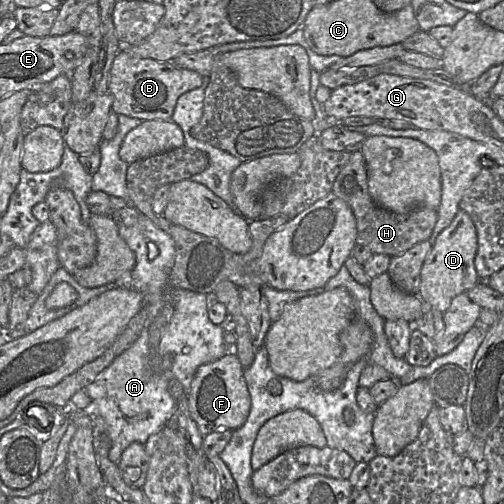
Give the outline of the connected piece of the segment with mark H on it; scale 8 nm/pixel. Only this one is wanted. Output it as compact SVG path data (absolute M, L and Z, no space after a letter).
M355 151L336 177L332 191L351 208L357 223L356 244L367 246L373 254L390 257L401 255L415 244L430 238L437 222L437 210L419 206L406 214L386 210L372 200L368 190L366 162L361 151Z

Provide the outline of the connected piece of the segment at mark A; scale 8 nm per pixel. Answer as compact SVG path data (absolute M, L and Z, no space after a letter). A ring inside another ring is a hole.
M140 213L140 217L138 222L130 227L126 226L118 226L119 227L119 234L125 240L125 242L128 244L128 246L133 250L133 252L136 254L136 264L135 267L132 270L132 278L133 278L133 289L139 291L143 297L144 297L144 306L147 308L147 319L144 324L144 328L139 336L139 338L130 346L127 350L125 350L122 354L117 356L113 362L105 368L92 382L89 384L85 391L89 395L89 397L92 400L92 409L87 412L92 412L95 417L97 417L95 426L94 426L94 438L95 438L95 455L96 455L96 438L98 437L99 433L106 433L110 439L111 447L109 450L109 459L114 462L118 463L123 451L133 442L138 442L144 445L144 443L147 441L147 439L154 433L158 432L162 427L164 427L170 419L172 419L176 412L176 401L171 396L171 394L168 391L168 383L171 379L175 378L180 381L182 384L184 390L188 392L191 386L191 382L193 380L193 377L196 373L196 370L199 366L203 364L207 364L210 362L213 362L215 360L220 359L223 357L228 351L229 347L224 342L224 331L220 325L214 324L209 316L208 316L208 309L209 305L211 303L211 296L208 296L203 293L197 293L185 289L180 288L173 288L170 287L168 284L169 276L171 274L172 268L175 263L175 254L176 254L176 247L174 240L172 237L166 233L164 230L157 227L154 222L152 222L147 216ZM154 243L159 248L159 254L158 256L150 260L148 256L148 244Z

